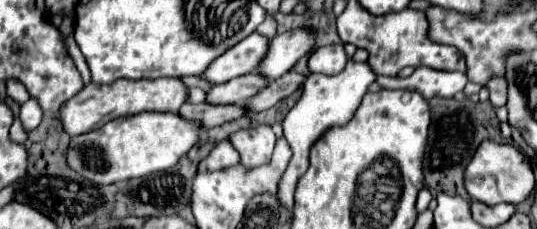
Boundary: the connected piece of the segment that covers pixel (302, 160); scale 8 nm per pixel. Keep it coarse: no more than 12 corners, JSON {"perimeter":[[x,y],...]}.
{"perimeter":[[368,63],[308,75],[282,121],[294,155],[278,183],[290,211],[308,151],[344,125],[376,75]]}

